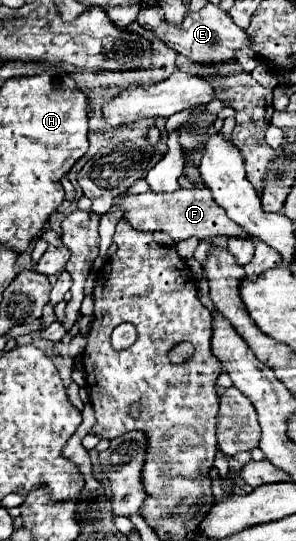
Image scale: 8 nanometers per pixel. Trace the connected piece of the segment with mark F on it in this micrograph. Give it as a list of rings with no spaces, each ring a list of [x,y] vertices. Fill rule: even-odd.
[[[189,188],[189,190],[175,190],[175,192],[145,192],[139,196],[119,196],[115,198],[117,204],[121,204],[121,208],[125,210],[125,218],[131,222],[131,226],[135,226],[135,230],[149,230],[149,232],[165,232],[169,234],[175,242],[179,240],[187,240],[191,236],[199,238],[199,240],[209,240],[215,236],[235,236],[235,238],[245,238],[247,232],[235,224],[233,220],[227,218],[225,210],[219,208],[215,204],[215,200],[211,198],[211,190],[203,188]]]

